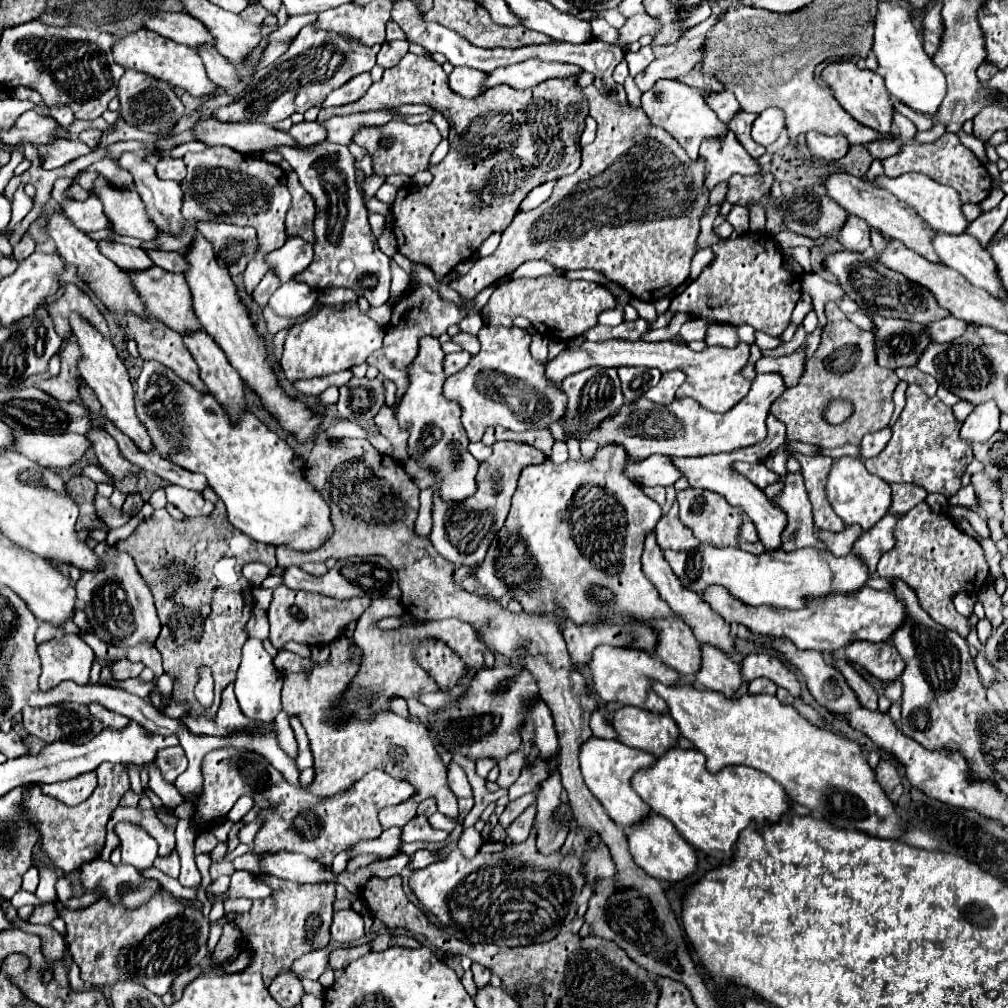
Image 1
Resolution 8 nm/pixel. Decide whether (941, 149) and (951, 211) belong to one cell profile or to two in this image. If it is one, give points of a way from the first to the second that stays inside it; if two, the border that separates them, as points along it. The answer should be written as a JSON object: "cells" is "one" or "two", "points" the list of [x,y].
{"cells":"two","points":[[884,175],[888,178],[897,178],[907,173],[925,174],[937,183],[951,186],[954,190],[957,190],[963,204]]}

